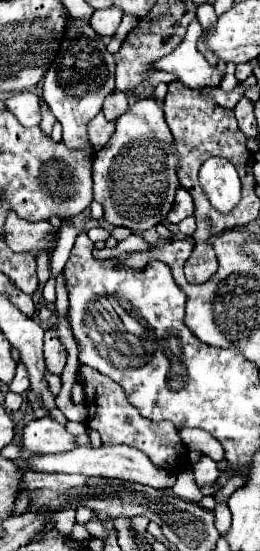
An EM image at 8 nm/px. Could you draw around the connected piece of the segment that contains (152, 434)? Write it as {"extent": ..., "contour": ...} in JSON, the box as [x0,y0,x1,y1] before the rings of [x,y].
{"extent":[78,364,190,474],"contour":[[[78,364],[78,376],[82,380],[84,386],[84,394],[86,394],[86,410],[88,410],[88,420],[86,426],[90,430],[96,430],[102,438],[102,444],[128,444],[134,446],[138,450],[144,450],[146,456],[154,458],[154,466],[158,466],[160,470],[170,470],[174,474],[188,470],[190,462],[188,462],[188,450],[180,440],[180,434],[176,430],[176,426],[172,422],[150,422],[148,418],[142,418],[138,414],[138,410],[128,402],[122,386],[114,384],[114,380],[106,378],[104,374],[98,374],[98,370],[90,368],[90,366],[80,366]]]}

